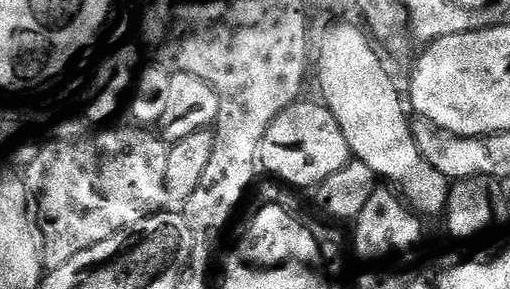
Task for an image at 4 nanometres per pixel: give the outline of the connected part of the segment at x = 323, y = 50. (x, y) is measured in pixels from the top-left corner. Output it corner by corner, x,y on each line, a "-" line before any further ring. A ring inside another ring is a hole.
357,23
355,24
332,25
323,34
322,41
316,44
316,52
318,48
318,84
322,87
321,103
325,104
332,114
332,118
336,118
340,130
344,132
344,138
348,142
353,159
364,162
364,166
368,166
368,170
372,170
379,181
389,182
393,185
400,193
402,200
419,217
441,217
446,211
446,203
450,197
451,181
422,157
415,129
410,129
411,117
404,107
403,97
402,100
398,97
398,92
394,89
394,84
390,81
390,76
386,73
381,58
374,53
375,45
372,43
371,37

